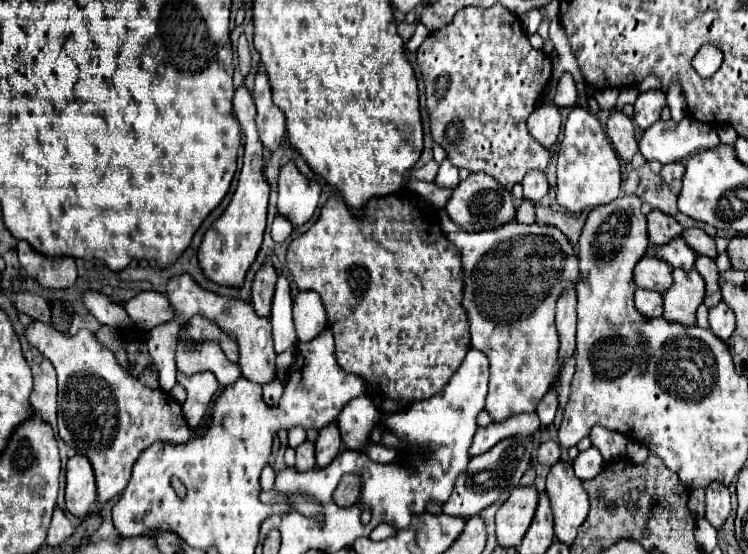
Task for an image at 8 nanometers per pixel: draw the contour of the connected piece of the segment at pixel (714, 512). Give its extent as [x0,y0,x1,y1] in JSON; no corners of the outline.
[706,481,730,529]

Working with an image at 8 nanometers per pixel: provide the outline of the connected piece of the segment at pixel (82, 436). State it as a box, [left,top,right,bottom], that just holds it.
[26,321,192,505]

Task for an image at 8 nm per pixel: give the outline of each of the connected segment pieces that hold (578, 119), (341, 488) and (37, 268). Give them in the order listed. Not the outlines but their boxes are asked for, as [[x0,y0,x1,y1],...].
[[556,109,622,213],[334,473,362,507],[18,241,78,289]]

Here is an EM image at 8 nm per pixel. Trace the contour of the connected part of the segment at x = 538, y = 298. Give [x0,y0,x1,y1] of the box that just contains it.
[448,221,578,421]

